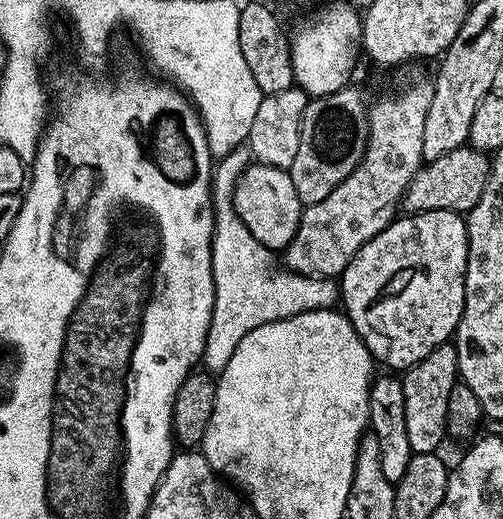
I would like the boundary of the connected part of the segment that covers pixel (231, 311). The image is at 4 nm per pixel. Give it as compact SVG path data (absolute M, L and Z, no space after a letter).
M248 145L227 152L216 163L213 171L213 255L211 268L215 280L215 304L211 324L205 337L203 366L206 371L220 372L231 360L231 352L239 348L239 340L249 330L259 328L264 322L299 316L303 312L330 309L338 301L339 286L332 278L308 278L279 268L273 263L274 255L239 220L233 208L233 190L239 176L250 165Z

